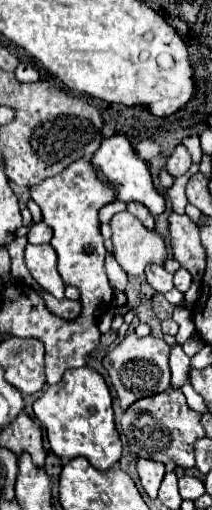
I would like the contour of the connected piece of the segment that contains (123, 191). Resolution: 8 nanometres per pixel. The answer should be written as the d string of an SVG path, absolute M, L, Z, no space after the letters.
M115 133L111 137L105 137L101 141L101 147L97 149L97 153L93 155L91 159L93 167L97 171L101 171L101 175L105 177L105 181L111 185L111 189L115 191L115 199L117 201L123 201L123 203L131 203L131 201L137 201L137 203L143 203L153 215L159 215L163 209L165 209L165 201L163 197L155 191L153 187L153 181L151 181L151 173L147 169L147 163L139 157L135 157L135 151L131 147L131 141L127 135L121 135L121 133Z

